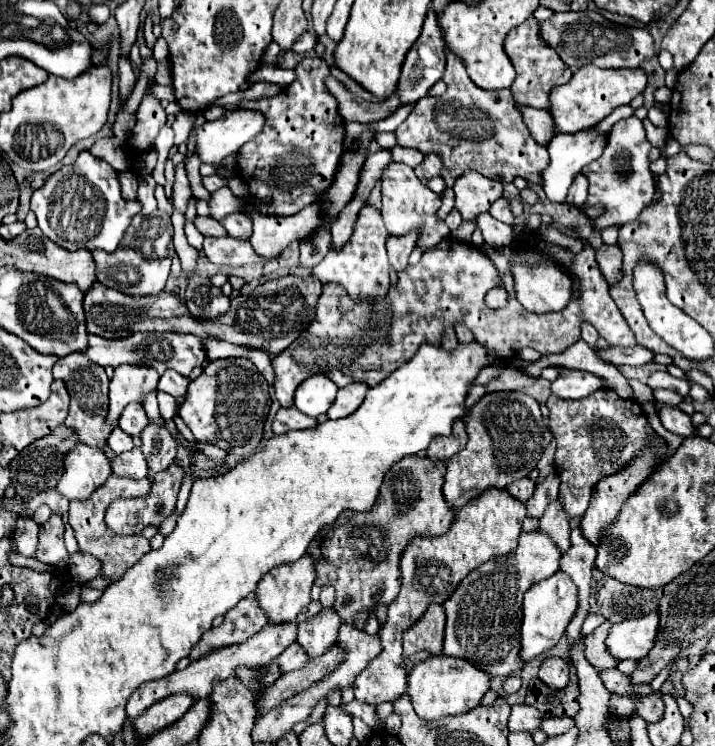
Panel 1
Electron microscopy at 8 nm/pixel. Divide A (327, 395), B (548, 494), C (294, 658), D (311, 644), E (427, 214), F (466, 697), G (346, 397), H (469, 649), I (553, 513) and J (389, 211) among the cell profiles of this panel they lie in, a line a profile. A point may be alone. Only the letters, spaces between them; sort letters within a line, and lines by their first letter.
A
B
C
D
E J
F
G
H
I

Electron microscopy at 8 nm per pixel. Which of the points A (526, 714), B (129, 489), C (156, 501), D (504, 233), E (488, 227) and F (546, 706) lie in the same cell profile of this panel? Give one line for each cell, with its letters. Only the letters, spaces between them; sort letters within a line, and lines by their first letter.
A
B
C
D E
F

